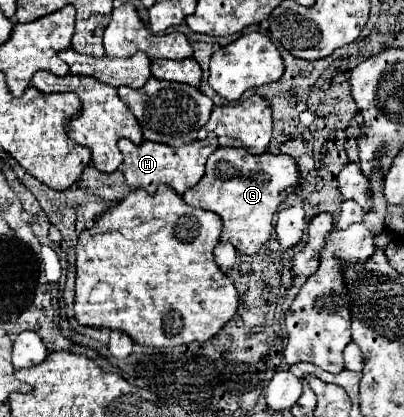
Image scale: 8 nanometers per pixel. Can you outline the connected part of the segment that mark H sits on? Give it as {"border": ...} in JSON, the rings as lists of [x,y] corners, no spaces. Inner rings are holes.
{"border":[[[208,134],[204,140],[196,140],[180,148],[172,148],[172,146],[166,146],[160,142],[148,142],[148,140],[144,140],[142,144],[132,144],[130,140],[120,138],[118,148],[124,156],[122,170],[130,188],[144,188],[148,194],[154,194],[158,184],[168,184],[178,194],[184,194],[184,190],[200,182],[208,156],[218,148],[218,138],[214,134]]]}

